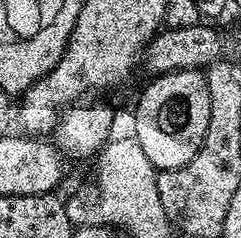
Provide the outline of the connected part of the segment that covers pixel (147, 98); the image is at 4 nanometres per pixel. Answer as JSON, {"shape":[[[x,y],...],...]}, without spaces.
{"shape":[[[192,68],[153,76],[137,100],[137,117],[132,131],[147,158],[158,170],[182,168],[203,146],[207,122],[211,118],[209,81],[204,71]]]}

